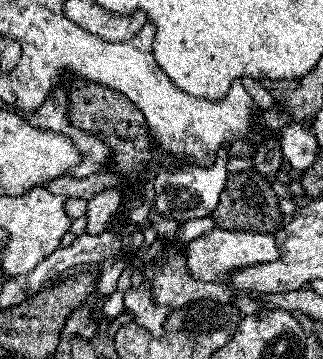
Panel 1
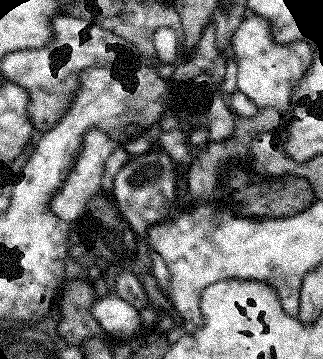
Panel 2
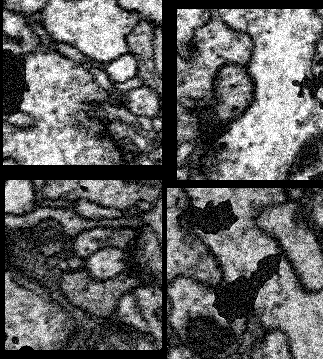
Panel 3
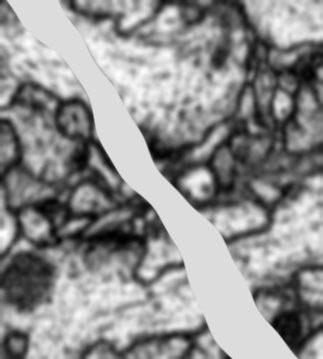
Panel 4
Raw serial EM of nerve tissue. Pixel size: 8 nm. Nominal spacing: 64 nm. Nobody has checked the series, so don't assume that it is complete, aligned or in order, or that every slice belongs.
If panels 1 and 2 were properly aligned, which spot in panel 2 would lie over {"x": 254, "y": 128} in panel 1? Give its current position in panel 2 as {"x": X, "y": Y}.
{"x": 152, "y": 295}

